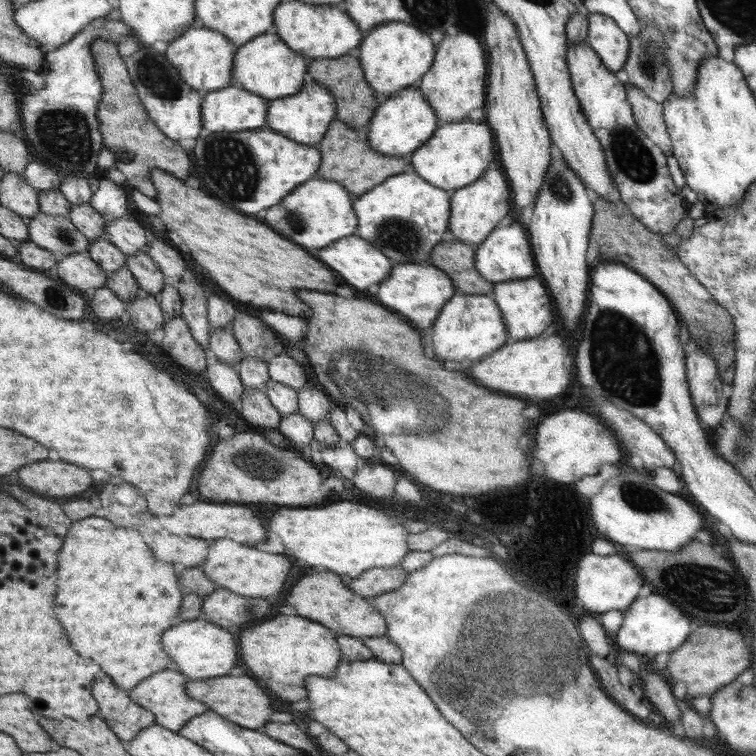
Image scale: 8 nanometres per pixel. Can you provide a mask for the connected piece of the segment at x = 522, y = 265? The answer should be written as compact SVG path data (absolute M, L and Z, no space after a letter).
M513 222L506 227L497 228L484 243L476 246L476 267L478 272L492 283L509 282L520 278L538 277L536 258L532 258L528 236L524 225Z

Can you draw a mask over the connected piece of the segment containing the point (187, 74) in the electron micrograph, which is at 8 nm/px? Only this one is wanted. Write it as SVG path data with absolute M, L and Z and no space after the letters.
M195 25L177 39L169 42L164 57L170 61L172 67L178 71L178 75L186 81L190 88L214 92L234 84L234 56L237 55L237 50L238 47L232 44L221 32Z

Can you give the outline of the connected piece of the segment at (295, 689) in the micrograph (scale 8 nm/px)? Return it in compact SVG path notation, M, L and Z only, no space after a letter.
M278 614L262 624L244 630L238 636L238 652L241 652L242 658L240 663L270 694L293 703L306 698L306 677L331 677L338 672L338 664L343 661L343 656L337 636L333 629L318 624L318 621Z

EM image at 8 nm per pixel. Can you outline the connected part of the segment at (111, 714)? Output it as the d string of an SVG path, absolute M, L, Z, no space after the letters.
M108 675L93 680L92 691L99 706L97 715L109 724L120 740L127 743L155 724L153 713L130 700L128 691L118 688Z

